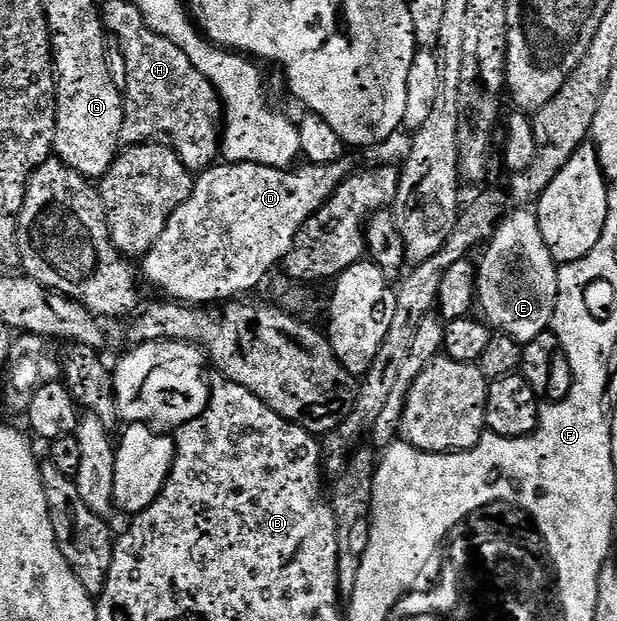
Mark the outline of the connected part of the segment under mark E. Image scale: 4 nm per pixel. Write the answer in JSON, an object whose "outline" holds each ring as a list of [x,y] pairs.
{"outline":[[[519,208],[511,219],[508,217],[496,229],[494,238],[486,247],[483,283],[479,286],[486,321],[496,331],[520,344],[530,344],[552,329],[560,295],[561,270],[543,238],[540,215],[530,214],[527,210],[530,209]]]}

